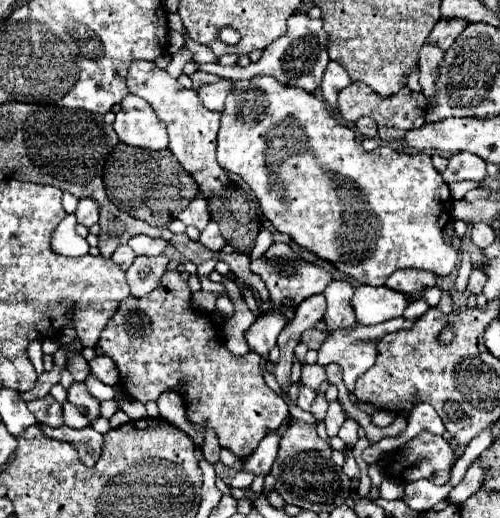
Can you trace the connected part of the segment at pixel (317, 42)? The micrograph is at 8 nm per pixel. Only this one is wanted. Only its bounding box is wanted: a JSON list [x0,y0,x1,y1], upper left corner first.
[198,14,330,92]

